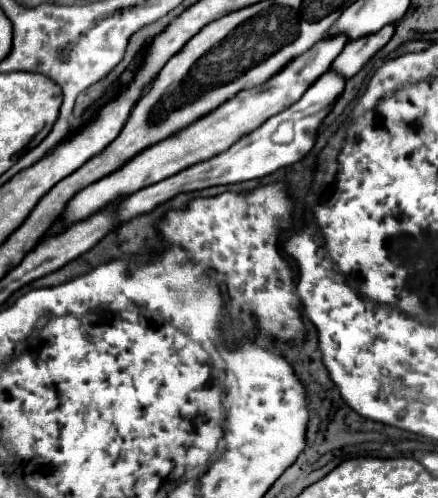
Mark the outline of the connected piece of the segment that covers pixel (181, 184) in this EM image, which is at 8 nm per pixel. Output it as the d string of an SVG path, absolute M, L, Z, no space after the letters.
M332 71L324 73L302 95L302 99L296 105L290 105L288 109L272 115L258 129L254 129L252 133L238 139L230 149L222 151L220 155L216 155L204 163L196 163L160 183L154 183L152 187L144 187L144 189L136 191L134 195L128 195L128 199L118 209L120 223L124 223L136 215L152 211L154 207L170 201L178 193L190 193L190 191L200 191L200 189L214 187L214 185L230 185L230 183L240 183L240 181L248 181L248 179L260 179L264 175L274 173L280 167L300 161L314 147L318 127L324 121L324 117L332 111L338 95L342 91L344 91L344 79L340 75L334 75Z

